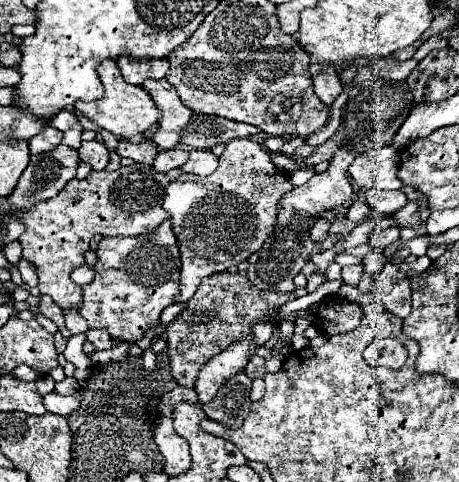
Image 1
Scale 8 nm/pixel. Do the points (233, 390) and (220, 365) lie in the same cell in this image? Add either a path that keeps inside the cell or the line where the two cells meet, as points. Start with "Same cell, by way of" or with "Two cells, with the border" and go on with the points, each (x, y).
Two cells, with the border (201, 404), (208, 404), (210, 401), (213, 401), (218, 391), (224, 386), (224, 383), (229, 381), (236, 373), (244, 370)

